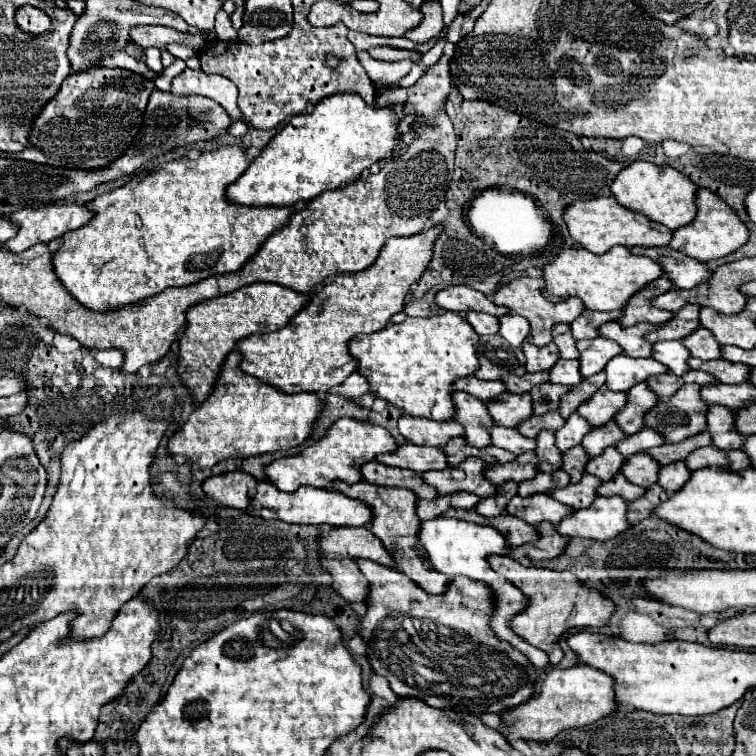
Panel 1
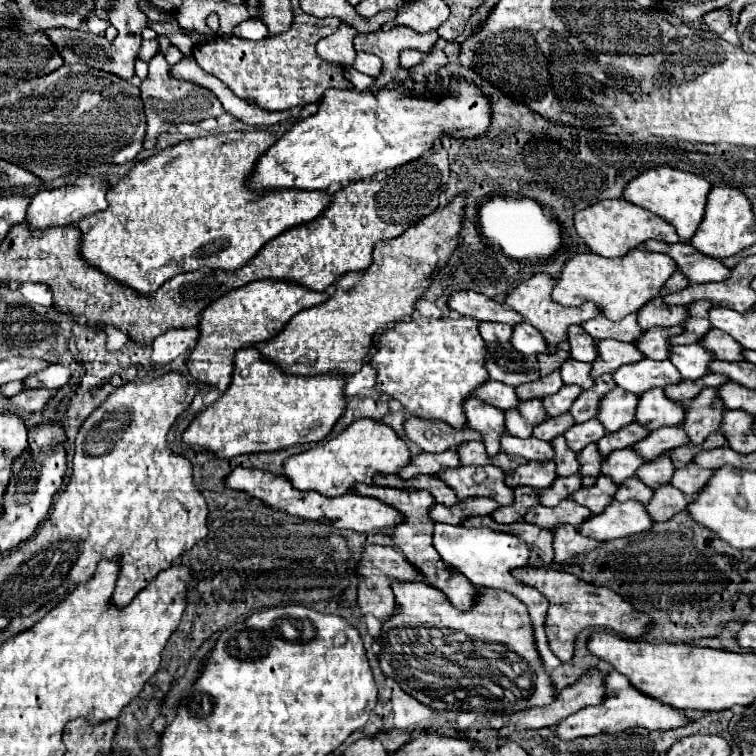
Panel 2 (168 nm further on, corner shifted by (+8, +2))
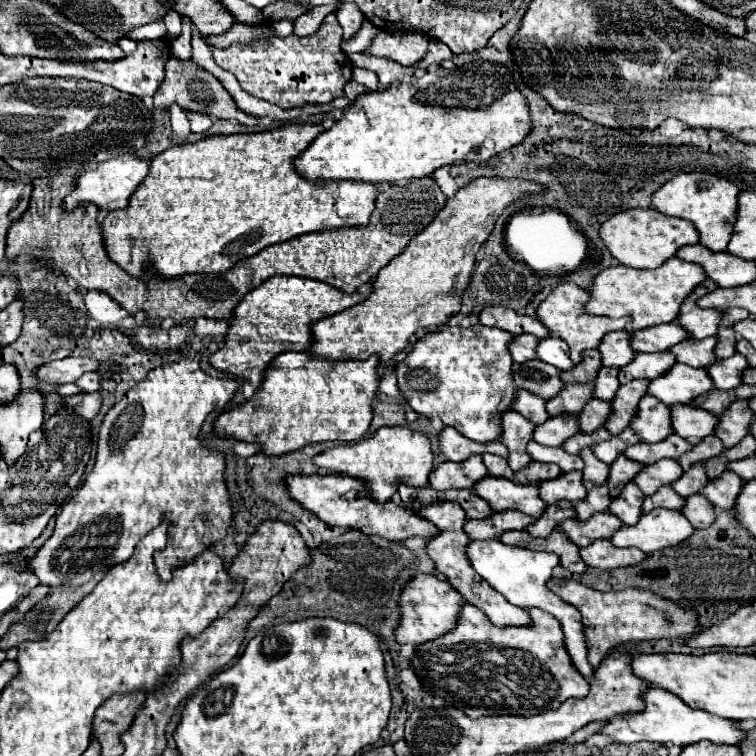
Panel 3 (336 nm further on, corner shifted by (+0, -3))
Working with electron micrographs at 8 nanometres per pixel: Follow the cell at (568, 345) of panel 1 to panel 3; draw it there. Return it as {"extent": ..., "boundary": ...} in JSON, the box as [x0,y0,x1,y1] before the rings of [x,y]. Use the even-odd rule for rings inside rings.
{"extent":[598,329,636,367],"boundary":[[[626,329],[608,333],[600,343],[598,351],[602,353],[602,363],[606,367],[626,367],[636,357],[636,351],[630,345],[630,335]]]}

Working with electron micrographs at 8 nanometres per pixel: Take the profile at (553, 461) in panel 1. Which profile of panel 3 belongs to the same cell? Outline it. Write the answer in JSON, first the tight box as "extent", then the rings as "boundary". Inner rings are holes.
{"extent":[580,449,608,489],"boundary":[[[582,449],[580,457],[586,463],[586,467],[584,467],[584,485],[586,485],[586,489],[604,485],[608,481],[608,463],[600,461],[590,449]]]}

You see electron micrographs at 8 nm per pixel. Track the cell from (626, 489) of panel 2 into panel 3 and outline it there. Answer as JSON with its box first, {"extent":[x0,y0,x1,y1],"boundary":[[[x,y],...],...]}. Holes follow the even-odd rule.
{"extent":[644,487,684,513],"boundary":[[[662,487],[658,493],[654,493],[652,497],[646,497],[644,501],[644,513],[648,513],[650,509],[658,509],[658,507],[664,507],[664,509],[674,509],[674,511],[680,511],[684,509],[684,497],[678,495],[672,487]]]}

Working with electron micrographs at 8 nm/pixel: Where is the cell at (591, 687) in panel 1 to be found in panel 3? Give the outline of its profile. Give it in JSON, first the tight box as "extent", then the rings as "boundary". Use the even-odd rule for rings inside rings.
{"extent":[602,687,746,747],"boundary":[[[650,687],[644,695],[646,709],[642,713],[636,713],[628,719],[616,717],[612,723],[602,727],[604,735],[616,737],[620,743],[640,743],[640,741],[654,741],[664,745],[678,745],[686,747],[692,743],[698,743],[702,739],[708,739],[712,743],[726,743],[726,745],[740,745],[746,739],[746,733],[736,727],[734,719],[722,719],[712,717],[710,713],[704,713],[700,709],[692,709],[680,701],[674,693],[666,693],[666,689]]]}

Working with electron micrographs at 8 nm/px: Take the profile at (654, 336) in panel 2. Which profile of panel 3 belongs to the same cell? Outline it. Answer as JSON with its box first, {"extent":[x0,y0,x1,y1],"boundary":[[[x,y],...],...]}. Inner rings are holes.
{"extent":[670,337,718,367],"boundary":[[[706,337],[706,339],[686,339],[680,345],[674,345],[670,353],[676,355],[680,363],[692,365],[692,367],[708,367],[718,361],[714,355],[718,339],[716,337]]]}

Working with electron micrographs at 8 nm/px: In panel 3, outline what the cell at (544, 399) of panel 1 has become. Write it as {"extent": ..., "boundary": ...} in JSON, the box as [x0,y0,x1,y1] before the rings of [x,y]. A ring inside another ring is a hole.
{"extent":[578,397,612,433],"boundary":[[[594,397],[594,399],[588,401],[588,405],[584,407],[584,411],[578,415],[578,421],[582,423],[580,427],[582,427],[584,433],[586,431],[592,433],[592,431],[604,427],[606,421],[610,419],[610,415],[612,415],[612,403]]]}

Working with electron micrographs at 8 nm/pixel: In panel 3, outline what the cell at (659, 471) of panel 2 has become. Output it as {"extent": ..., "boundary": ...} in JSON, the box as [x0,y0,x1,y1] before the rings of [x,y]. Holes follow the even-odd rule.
{"extent":[672,463,710,497],"boundary":[[[698,463],[698,465],[694,465],[690,471],[686,471],[678,481],[674,481],[674,483],[672,483],[672,489],[674,489],[678,495],[682,495],[682,497],[690,497],[690,495],[700,493],[702,485],[706,485],[708,481],[710,481],[710,479],[708,479],[708,475],[704,473],[704,465]]]}

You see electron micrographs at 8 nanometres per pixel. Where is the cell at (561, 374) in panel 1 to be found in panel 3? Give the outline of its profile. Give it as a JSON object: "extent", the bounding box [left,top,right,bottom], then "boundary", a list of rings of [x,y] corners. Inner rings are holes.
{"extent":[594,367,620,401],"boundary":[[[602,367],[600,373],[598,373],[598,379],[594,381],[596,389],[594,389],[594,397],[602,399],[602,401],[612,401],[618,387],[620,387],[620,381],[618,381],[618,367]]]}

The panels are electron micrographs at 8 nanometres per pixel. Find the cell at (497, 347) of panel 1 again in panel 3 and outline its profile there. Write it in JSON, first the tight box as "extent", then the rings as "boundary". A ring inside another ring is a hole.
{"extent":[514,361,564,399],"boundary":[[[528,361],[524,365],[514,365],[514,383],[518,389],[528,389],[534,395],[540,395],[542,399],[552,399],[560,389],[564,389],[564,383],[560,381],[560,369],[544,363],[544,361]]]}

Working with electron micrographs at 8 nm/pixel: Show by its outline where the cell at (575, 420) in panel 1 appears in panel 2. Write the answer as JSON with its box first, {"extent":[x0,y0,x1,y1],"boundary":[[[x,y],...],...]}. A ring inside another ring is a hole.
{"extent":[564,420,606,452],"boundary":[[[586,420],[582,424],[574,424],[572,428],[568,428],[568,432],[564,432],[564,438],[568,448],[572,448],[574,452],[580,452],[586,444],[600,440],[604,434],[606,430],[598,420]]]}

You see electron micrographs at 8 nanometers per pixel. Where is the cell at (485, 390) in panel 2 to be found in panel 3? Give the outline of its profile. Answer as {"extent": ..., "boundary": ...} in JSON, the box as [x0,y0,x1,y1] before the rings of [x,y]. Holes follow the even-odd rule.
{"extent":[512,389,550,425],"boundary":[[[524,389],[516,391],[516,399],[514,399],[512,409],[518,411],[520,415],[524,415],[526,419],[530,419],[536,425],[540,425],[540,423],[550,419],[550,415],[546,411],[546,401],[542,397],[536,397],[530,391],[524,391]]]}

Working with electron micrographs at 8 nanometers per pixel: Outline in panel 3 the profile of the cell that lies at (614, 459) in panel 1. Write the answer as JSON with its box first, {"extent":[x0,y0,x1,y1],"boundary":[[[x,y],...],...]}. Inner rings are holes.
{"extent":[634,459,682,495],"boundary":[[[662,459],[654,465],[646,465],[642,469],[640,475],[636,475],[634,483],[646,493],[652,495],[656,493],[656,489],[660,489],[662,485],[672,485],[676,479],[682,477],[682,467],[678,463],[678,459]]]}

